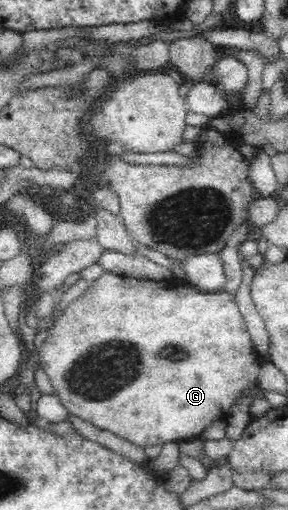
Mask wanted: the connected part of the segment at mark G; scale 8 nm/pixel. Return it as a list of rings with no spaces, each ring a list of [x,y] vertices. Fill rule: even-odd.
[[[105,273],[84,290],[66,311],[55,321],[49,336],[36,355],[36,360],[47,373],[49,381],[54,388],[55,396],[70,414],[79,416],[85,422],[91,422],[93,426],[101,430],[109,430],[133,442],[135,446],[145,449],[146,446],[164,446],[167,442],[192,440],[197,438],[211,422],[225,419],[231,412],[231,404],[237,400],[237,396],[247,388],[259,388],[258,375],[262,359],[257,354],[250,335],[246,330],[246,322],[239,311],[235,296],[225,292],[201,292],[200,289],[184,284],[180,281],[161,280],[151,281],[148,279],[136,279],[134,277],[123,277],[114,273]]]

